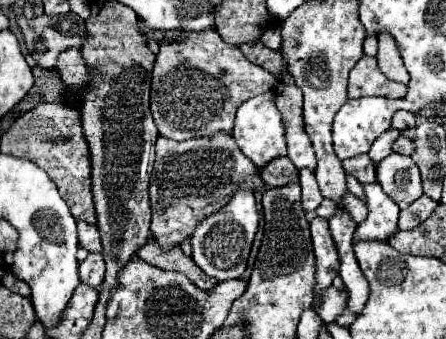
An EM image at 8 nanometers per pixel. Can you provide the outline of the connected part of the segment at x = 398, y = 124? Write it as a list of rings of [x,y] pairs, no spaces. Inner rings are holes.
[[[397,111],[395,117],[393,117],[393,127],[399,129],[399,131],[405,131],[409,127],[415,127],[417,125],[417,119],[413,113],[409,111]]]

